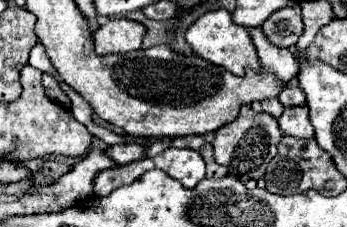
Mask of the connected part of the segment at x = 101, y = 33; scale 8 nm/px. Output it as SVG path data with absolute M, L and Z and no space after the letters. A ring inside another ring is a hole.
M109 20L103 24L93 36L95 36L95 52L97 54L125 54L131 50L139 50L145 26L133 20Z

